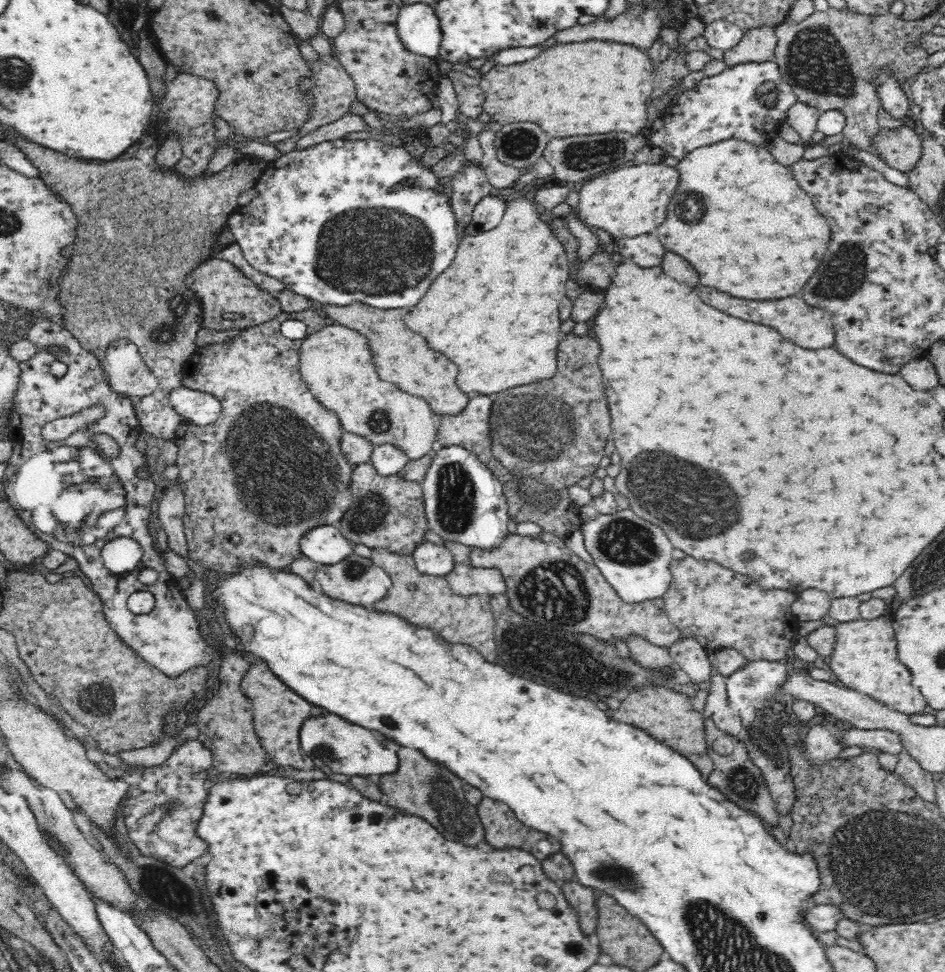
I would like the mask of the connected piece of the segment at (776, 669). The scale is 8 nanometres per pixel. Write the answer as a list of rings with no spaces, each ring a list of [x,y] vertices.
[[[759,660],[749,661],[748,665],[736,670],[724,678],[724,688],[730,704],[737,710],[742,721],[742,728],[752,726],[756,711],[761,707],[770,706],[771,699],[778,699],[781,687],[788,674],[788,667],[779,661]]]

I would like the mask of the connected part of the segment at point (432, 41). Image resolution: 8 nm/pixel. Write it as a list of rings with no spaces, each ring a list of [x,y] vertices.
[[[400,4],[397,14],[397,34],[406,49],[422,56],[436,58],[439,54],[441,29],[434,7],[428,4]]]

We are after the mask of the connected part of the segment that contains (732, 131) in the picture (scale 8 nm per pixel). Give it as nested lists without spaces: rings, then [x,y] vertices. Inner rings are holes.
[[[748,61],[747,63],[740,63],[736,66],[728,67],[714,76],[704,76],[693,89],[688,89],[681,93],[678,100],[676,100],[676,104],[668,105],[662,110],[663,126],[660,130],[652,132],[647,138],[647,142],[650,147],[658,146],[658,148],[666,152],[665,154],[674,156],[674,158],[679,160],[697,148],[720,142],[720,140],[744,140],[754,145],[762,146],[770,136],[775,136],[776,131],[778,134],[779,127],[787,118],[786,112],[797,102],[797,97],[792,87],[782,80],[776,61]],[[764,82],[774,82],[774,92],[776,92],[778,102],[774,102],[770,106],[764,106],[764,102],[760,102],[764,98],[762,98],[762,94],[758,94],[758,88],[762,88]]]

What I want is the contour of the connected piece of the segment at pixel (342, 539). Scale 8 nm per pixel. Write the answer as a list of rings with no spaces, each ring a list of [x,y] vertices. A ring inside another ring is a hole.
[[[318,526],[301,539],[301,551],[319,565],[342,562],[352,554],[352,546],[338,526]]]

